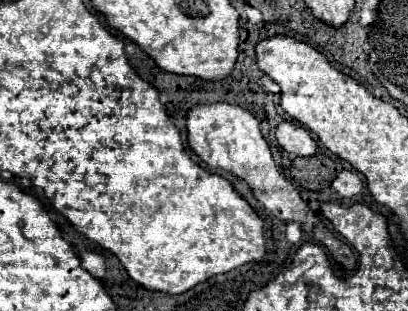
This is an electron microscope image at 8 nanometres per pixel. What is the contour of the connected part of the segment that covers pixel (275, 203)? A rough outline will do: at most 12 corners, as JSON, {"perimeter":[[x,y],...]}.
{"perimeter":[[228,103],[188,113],[188,145],[212,169],[244,179],[280,221],[324,237],[354,269],[298,189],[278,171],[258,119]]}

